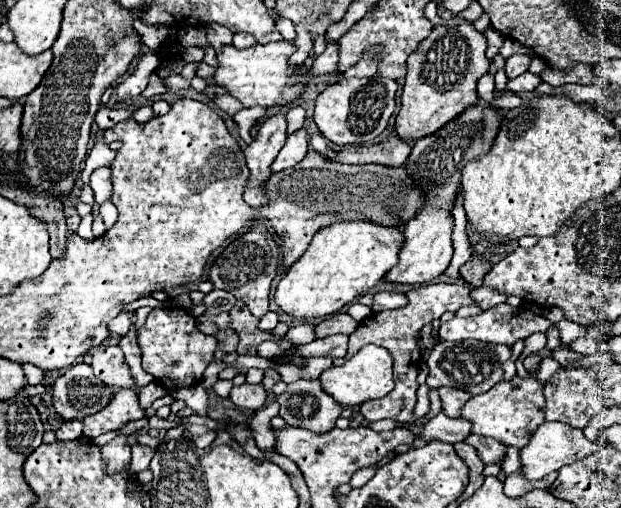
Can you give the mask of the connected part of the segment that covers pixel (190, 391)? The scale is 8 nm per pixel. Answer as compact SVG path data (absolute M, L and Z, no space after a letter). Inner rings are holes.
M200 384L198 386L190 386L190 388L174 390L172 396L178 396L180 400L184 400L187 407L191 408L195 414L207 416L208 395Z

